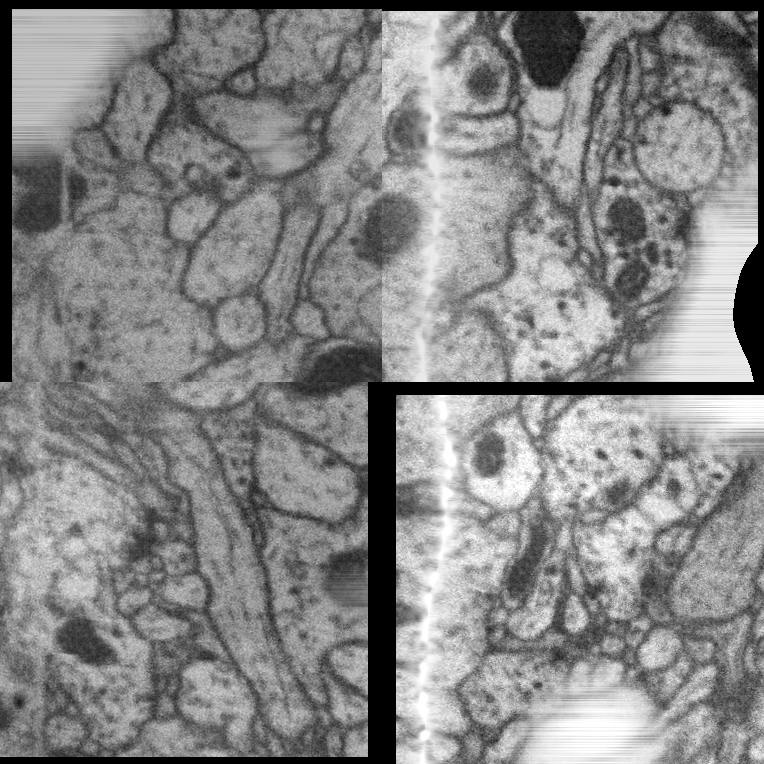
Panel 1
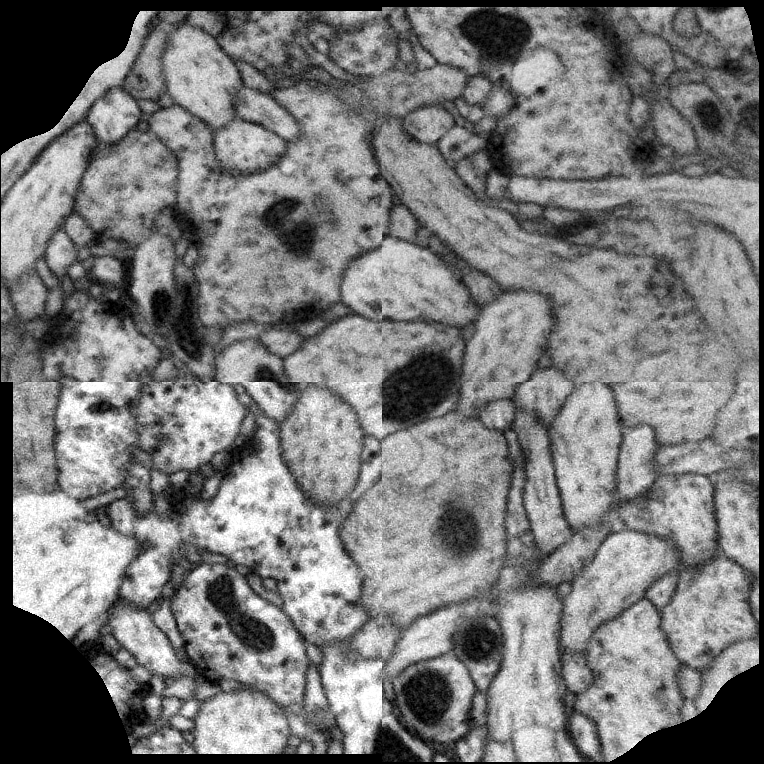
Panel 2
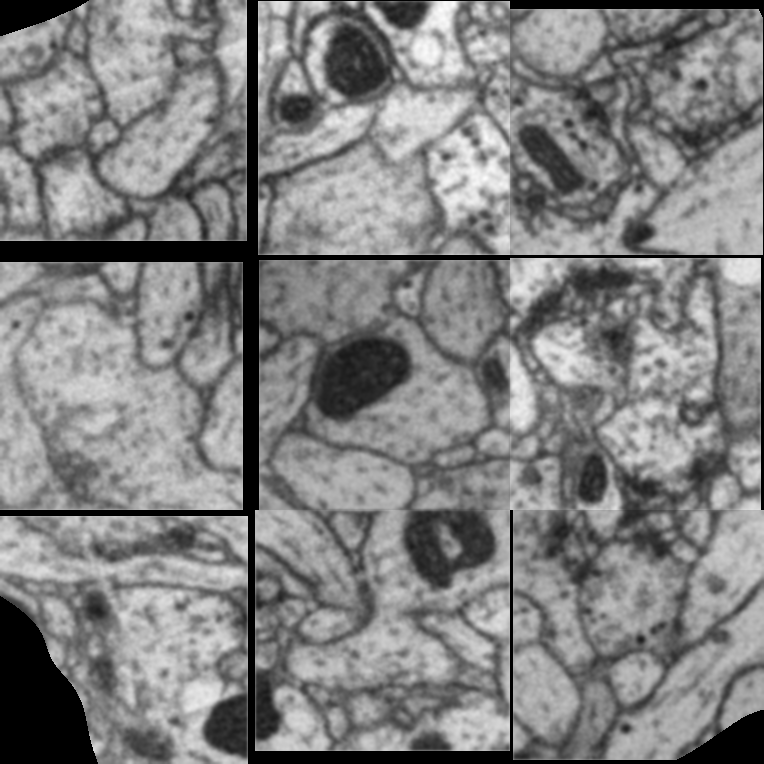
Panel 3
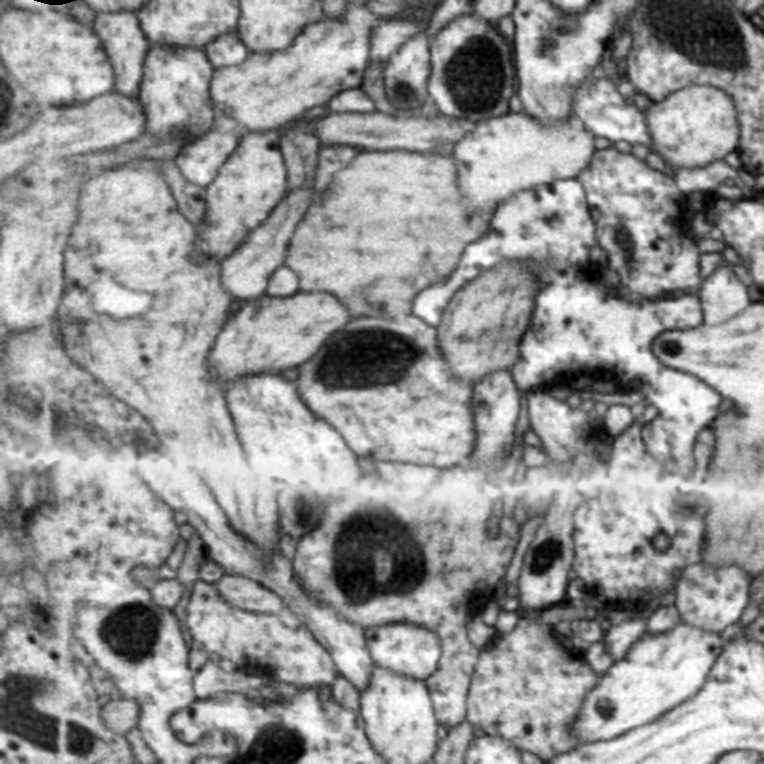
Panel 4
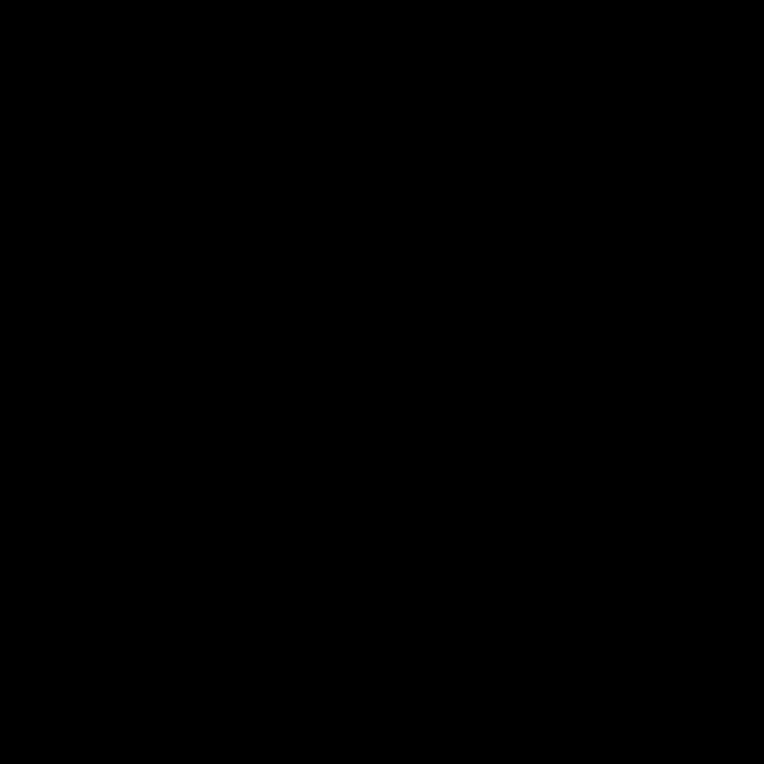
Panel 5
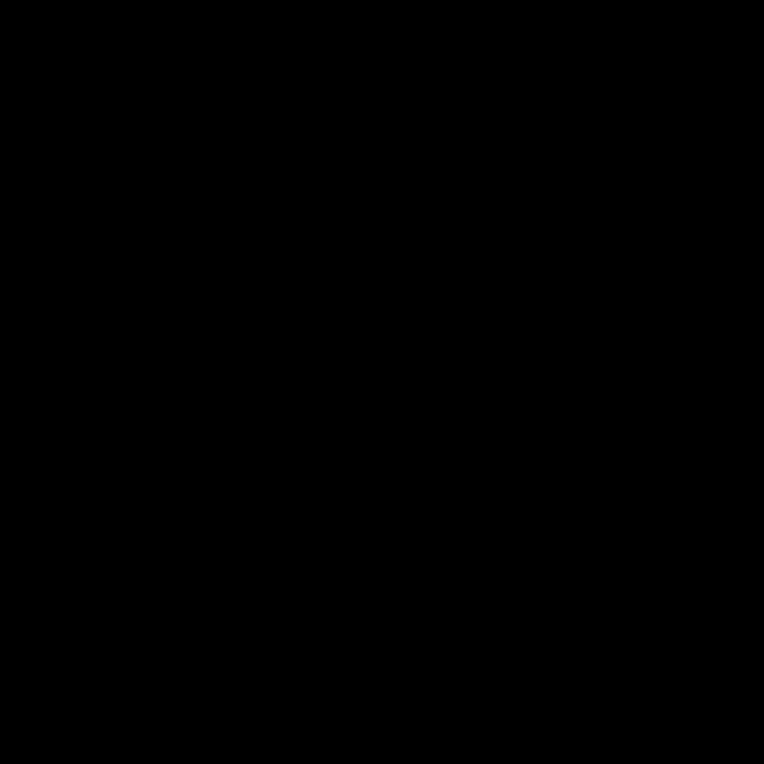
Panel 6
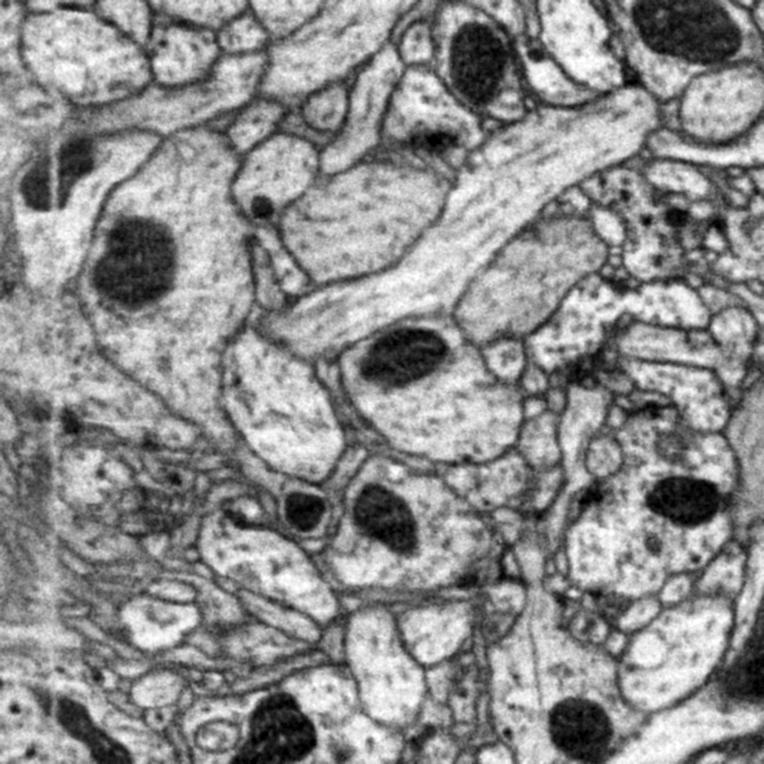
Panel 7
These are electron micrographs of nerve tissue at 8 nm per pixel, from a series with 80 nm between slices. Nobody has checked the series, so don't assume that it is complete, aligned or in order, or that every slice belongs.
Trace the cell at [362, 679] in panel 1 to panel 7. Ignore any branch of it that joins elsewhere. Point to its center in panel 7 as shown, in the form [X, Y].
[433, 634]

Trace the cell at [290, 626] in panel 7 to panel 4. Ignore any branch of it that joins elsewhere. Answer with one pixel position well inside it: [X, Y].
[244, 594]

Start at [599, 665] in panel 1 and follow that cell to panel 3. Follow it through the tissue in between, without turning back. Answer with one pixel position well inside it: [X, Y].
[699, 526]

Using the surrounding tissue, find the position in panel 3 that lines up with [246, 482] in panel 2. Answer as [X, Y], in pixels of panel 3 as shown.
[534, 285]

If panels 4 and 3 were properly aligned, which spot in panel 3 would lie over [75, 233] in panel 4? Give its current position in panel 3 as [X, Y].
[36, 379]

